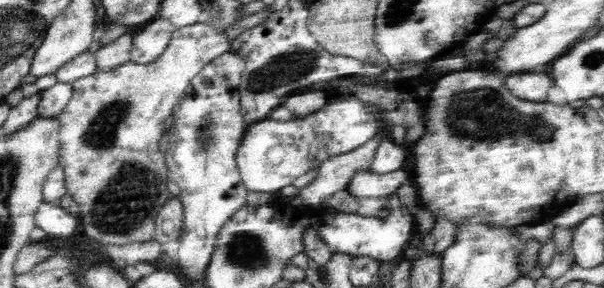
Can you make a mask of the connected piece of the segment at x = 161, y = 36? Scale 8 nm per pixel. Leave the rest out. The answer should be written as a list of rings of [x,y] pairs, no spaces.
[[[155,17],[134,34],[130,61],[147,65],[154,63],[169,45],[176,27],[165,18]]]

